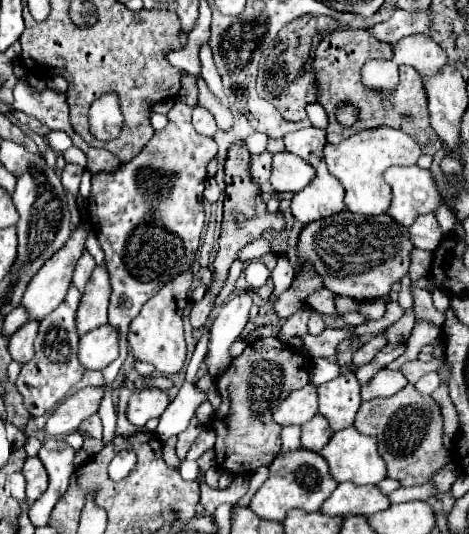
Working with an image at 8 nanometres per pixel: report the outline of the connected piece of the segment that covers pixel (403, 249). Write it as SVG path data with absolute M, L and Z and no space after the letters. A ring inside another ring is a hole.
M342 211L338 215L332 215L330 219L318 219L314 223L308 223L300 231L298 245L296 245L298 261L302 265L312 263L328 291L332 291L334 295L352 297L356 301L374 301L374 299L380 299L382 295L388 295L390 287L408 273L412 249L414 249L414 245L408 239L408 229L398 225L392 217L388 217L384 213L366 217L366 215L350 213L350 211Z

